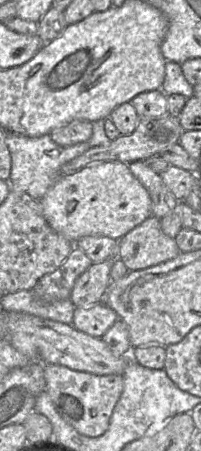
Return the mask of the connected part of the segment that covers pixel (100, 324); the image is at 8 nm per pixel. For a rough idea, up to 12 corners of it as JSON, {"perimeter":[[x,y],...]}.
{"perimeter":[[101,302],[75,307],[72,325],[101,338],[118,319]]}

